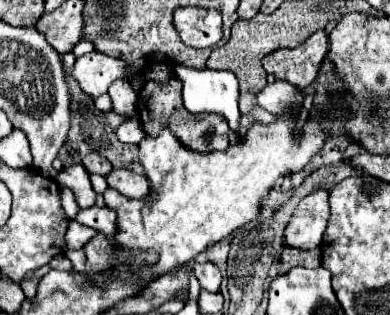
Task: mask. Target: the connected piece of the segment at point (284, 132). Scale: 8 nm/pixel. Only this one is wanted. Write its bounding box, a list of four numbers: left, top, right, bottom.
[103,114,325,274]

